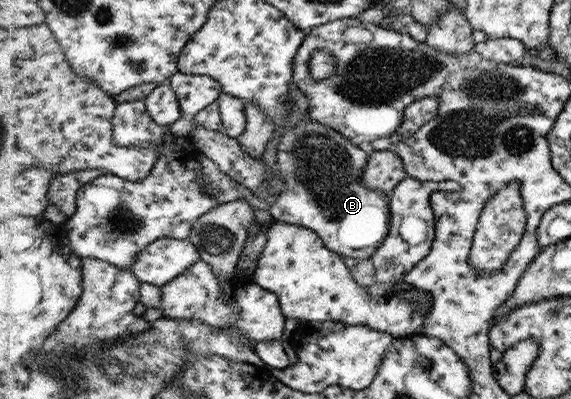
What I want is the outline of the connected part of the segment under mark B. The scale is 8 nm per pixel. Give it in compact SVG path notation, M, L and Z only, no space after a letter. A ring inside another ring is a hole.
M305 120L281 136L277 151L278 176L285 190L278 194L275 202L270 203L268 211L273 222L312 229L330 250L343 258L354 257L359 261L371 258L391 232L392 211L389 210L389 193L369 190L363 184L363 173L370 156L366 148L355 146L348 137L318 121Z

